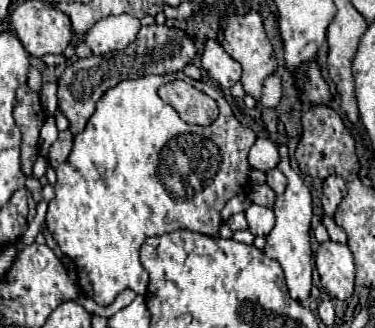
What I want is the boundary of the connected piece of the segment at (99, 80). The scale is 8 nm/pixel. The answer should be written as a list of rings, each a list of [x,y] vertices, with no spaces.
[[[150,25],[142,27],[138,33],[138,39],[134,45],[128,45],[124,51],[112,53],[108,61],[102,61],[102,57],[92,55],[92,59],[76,59],[72,65],[64,69],[64,73],[58,79],[58,109],[66,115],[70,121],[70,131],[78,135],[88,119],[92,117],[96,109],[96,101],[114,85],[118,85],[124,79],[138,79],[142,75],[166,75],[174,71],[182,71],[186,63],[190,63],[196,57],[196,45],[192,37],[188,37],[180,29],[170,29],[168,25]]]

